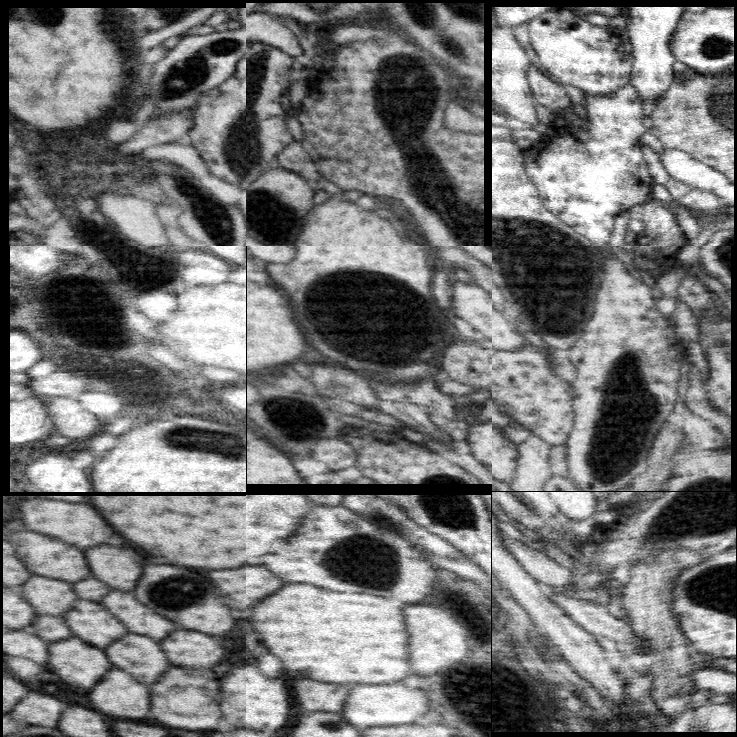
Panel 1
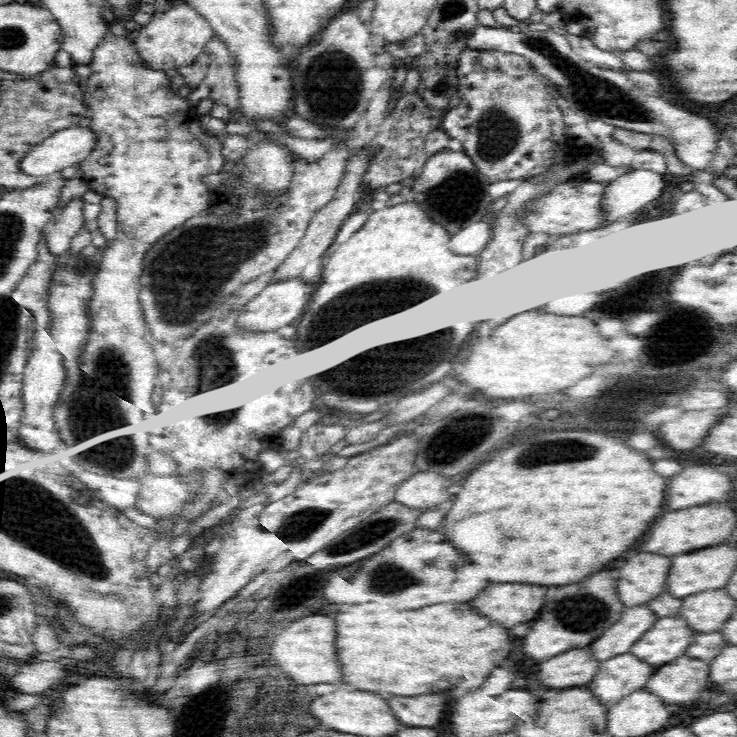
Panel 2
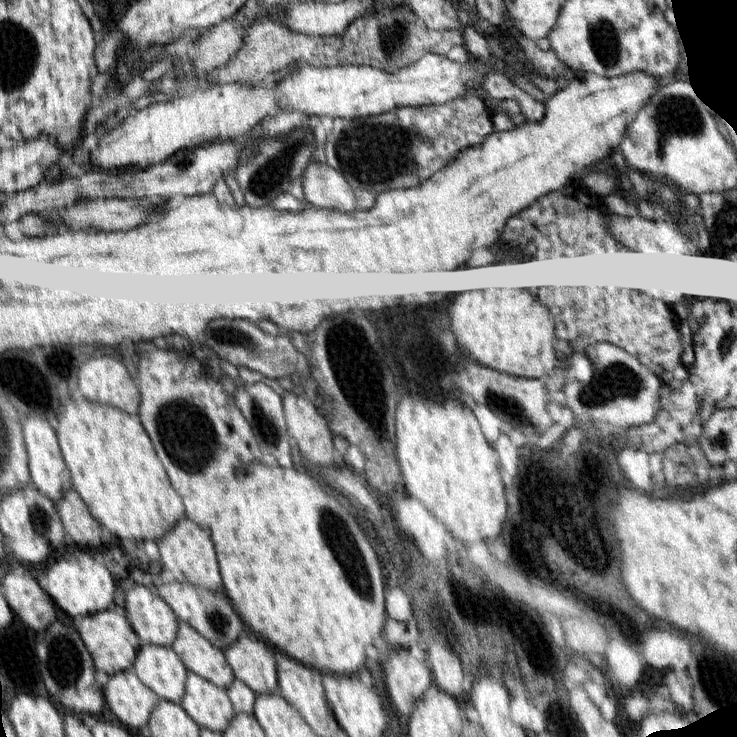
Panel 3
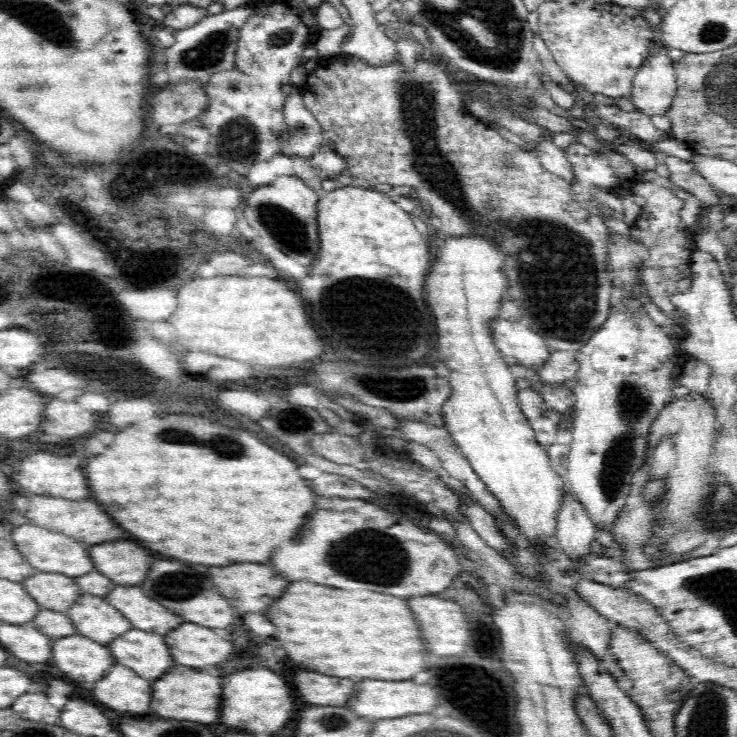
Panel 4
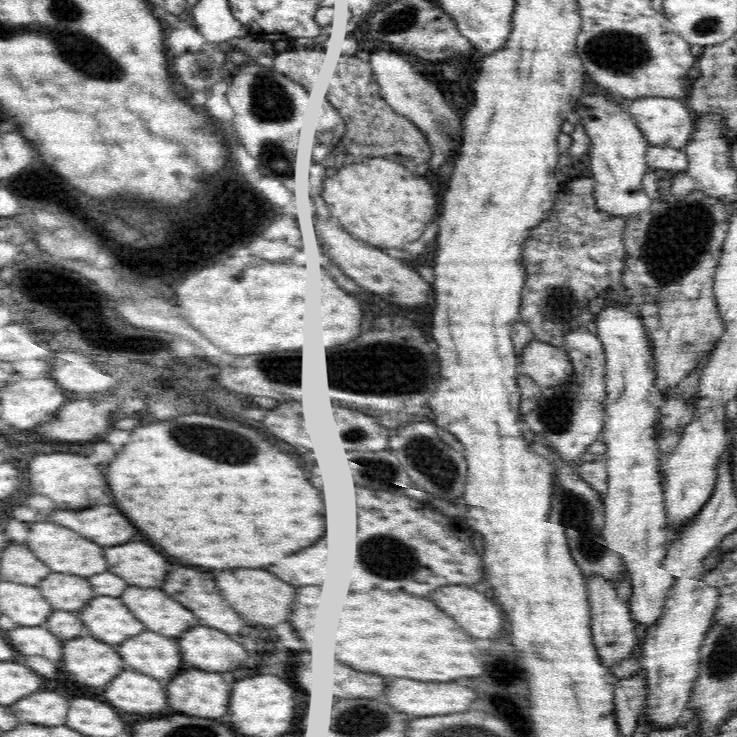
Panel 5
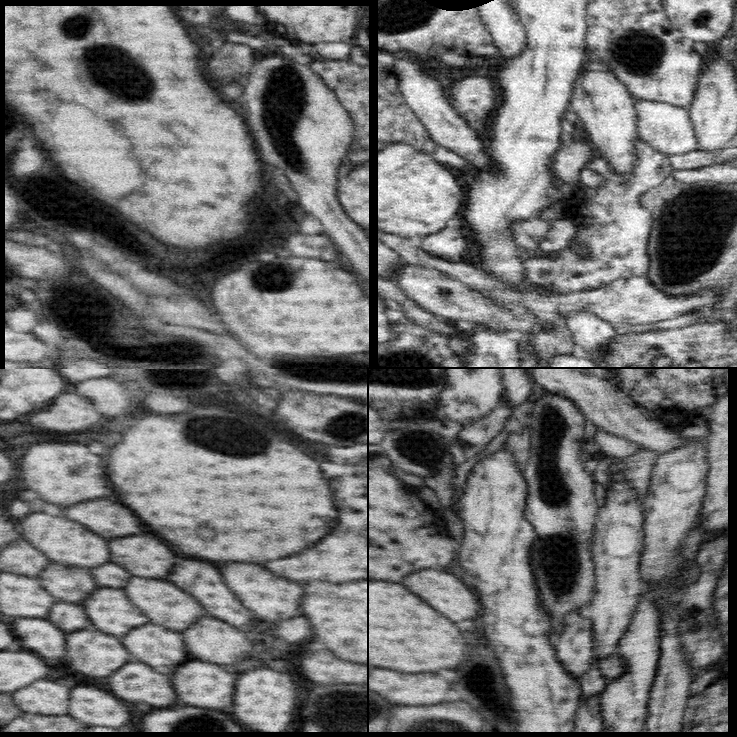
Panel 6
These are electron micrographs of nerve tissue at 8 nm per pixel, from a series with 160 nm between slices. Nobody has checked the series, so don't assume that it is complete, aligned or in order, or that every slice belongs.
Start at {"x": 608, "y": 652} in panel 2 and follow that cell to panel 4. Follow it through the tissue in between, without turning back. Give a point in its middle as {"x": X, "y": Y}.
{"x": 141, "y": 610}

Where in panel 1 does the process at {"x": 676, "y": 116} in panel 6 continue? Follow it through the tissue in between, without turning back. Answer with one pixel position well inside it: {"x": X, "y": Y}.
{"x": 654, "y": 11}

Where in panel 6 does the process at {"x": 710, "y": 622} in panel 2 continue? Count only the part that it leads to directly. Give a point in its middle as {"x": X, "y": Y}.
{"x": 67, "y": 584}

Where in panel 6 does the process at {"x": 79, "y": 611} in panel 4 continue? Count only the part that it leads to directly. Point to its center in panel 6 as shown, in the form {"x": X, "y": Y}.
{"x": 110, "y": 610}

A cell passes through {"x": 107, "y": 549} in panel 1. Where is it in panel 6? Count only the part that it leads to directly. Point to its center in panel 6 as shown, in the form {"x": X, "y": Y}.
{"x": 146, "y": 557}

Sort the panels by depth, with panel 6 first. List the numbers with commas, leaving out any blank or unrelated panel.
6, 5, 3, 4, 1, 2

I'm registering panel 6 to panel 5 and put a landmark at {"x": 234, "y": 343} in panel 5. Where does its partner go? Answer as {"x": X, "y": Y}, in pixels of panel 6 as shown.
{"x": 258, "y": 352}

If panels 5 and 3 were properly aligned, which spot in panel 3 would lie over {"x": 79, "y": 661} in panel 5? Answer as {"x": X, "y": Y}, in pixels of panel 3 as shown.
{"x": 175, "y": 736}

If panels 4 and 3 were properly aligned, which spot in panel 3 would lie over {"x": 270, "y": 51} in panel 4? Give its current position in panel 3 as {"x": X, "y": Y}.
{"x": 700, "y": 386}

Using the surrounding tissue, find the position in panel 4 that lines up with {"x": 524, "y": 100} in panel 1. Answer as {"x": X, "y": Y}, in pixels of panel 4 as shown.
{"x": 528, "y": 93}

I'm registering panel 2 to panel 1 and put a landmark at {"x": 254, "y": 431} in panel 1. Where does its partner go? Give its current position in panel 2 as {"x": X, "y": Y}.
{"x": 491, "y": 450}

